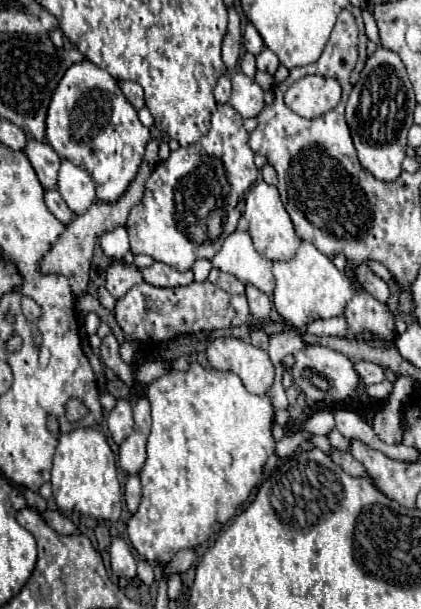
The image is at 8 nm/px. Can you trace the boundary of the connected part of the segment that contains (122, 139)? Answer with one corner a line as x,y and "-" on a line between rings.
83,60
69,66
53,92
45,118
45,138
61,160
85,166
95,182
97,202
117,202
137,176
151,134
139,122
137,110
121,94
117,80
93,62

